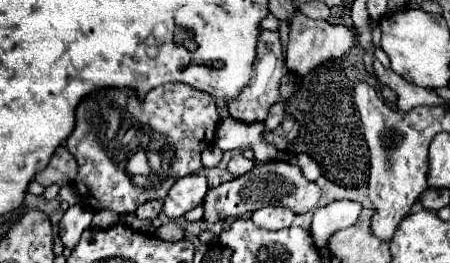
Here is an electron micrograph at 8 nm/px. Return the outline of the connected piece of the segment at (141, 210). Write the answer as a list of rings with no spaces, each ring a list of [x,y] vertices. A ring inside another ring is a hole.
[[[148,201],[146,205],[140,205],[140,207],[136,209],[136,215],[138,215],[138,219],[148,219],[148,221],[152,221],[154,217],[158,217],[160,211],[162,211],[162,201]]]

